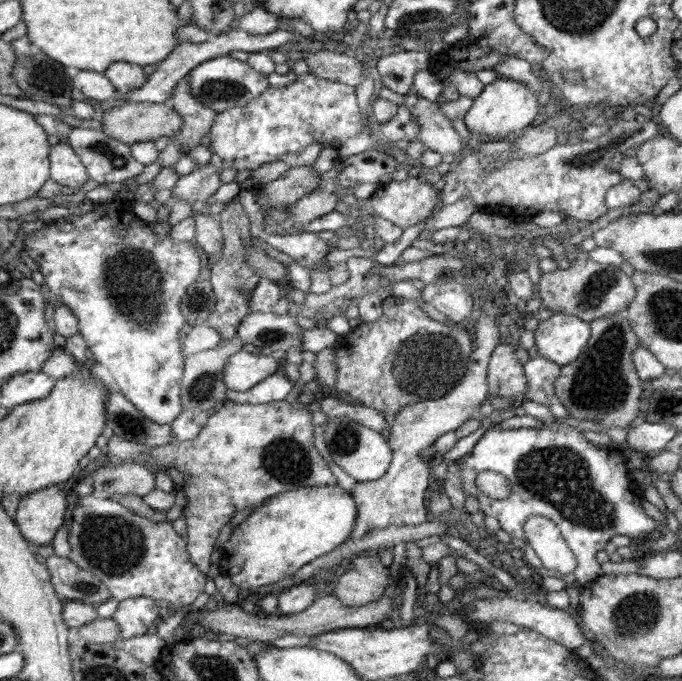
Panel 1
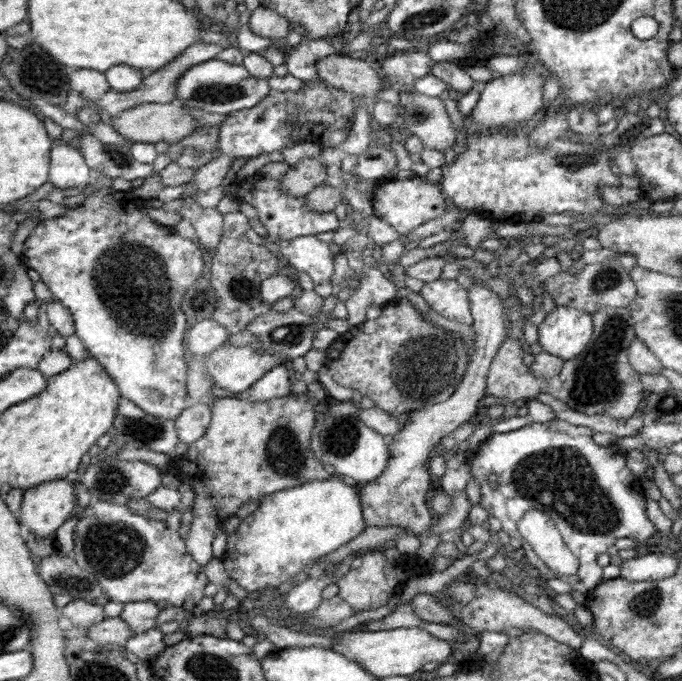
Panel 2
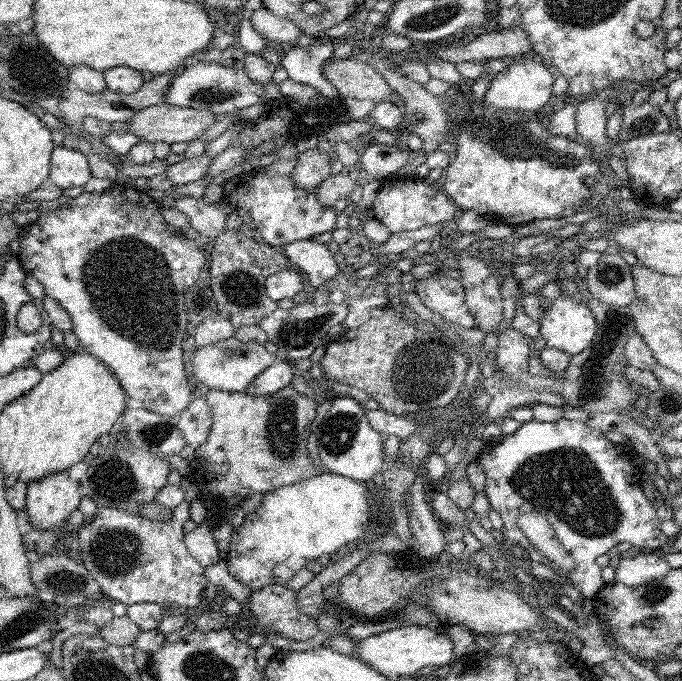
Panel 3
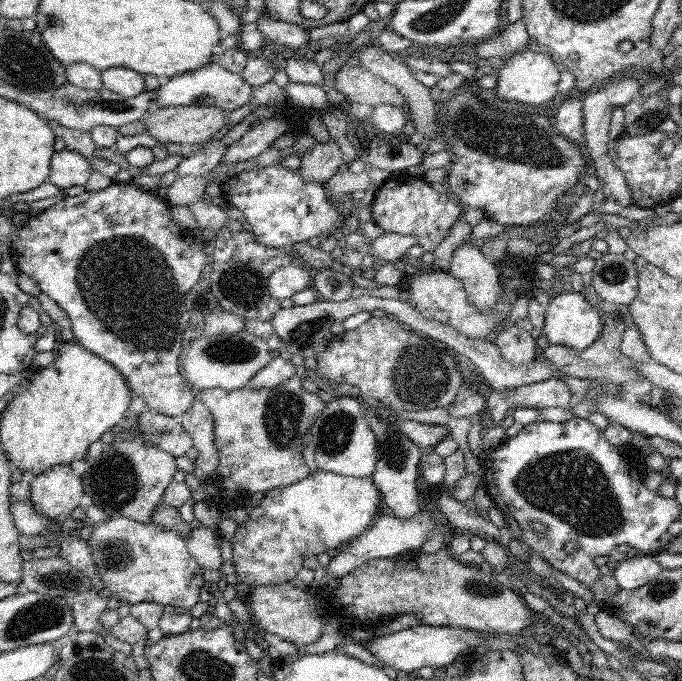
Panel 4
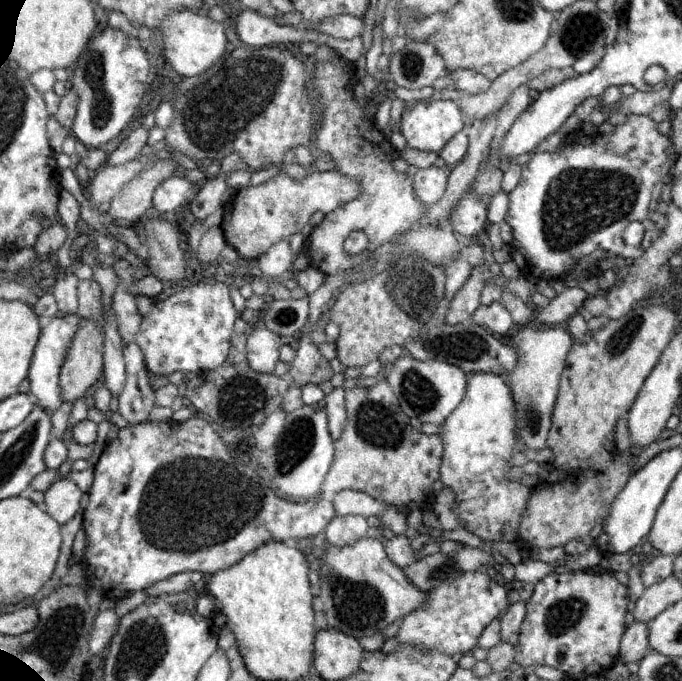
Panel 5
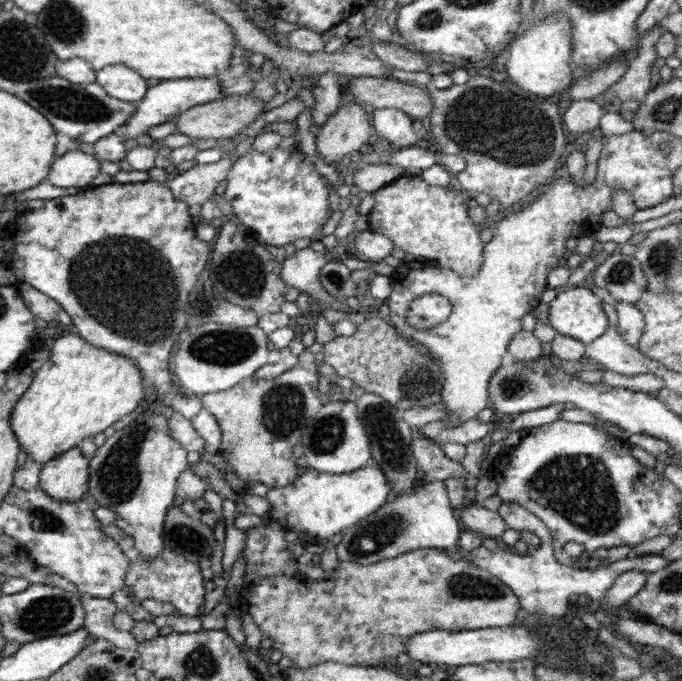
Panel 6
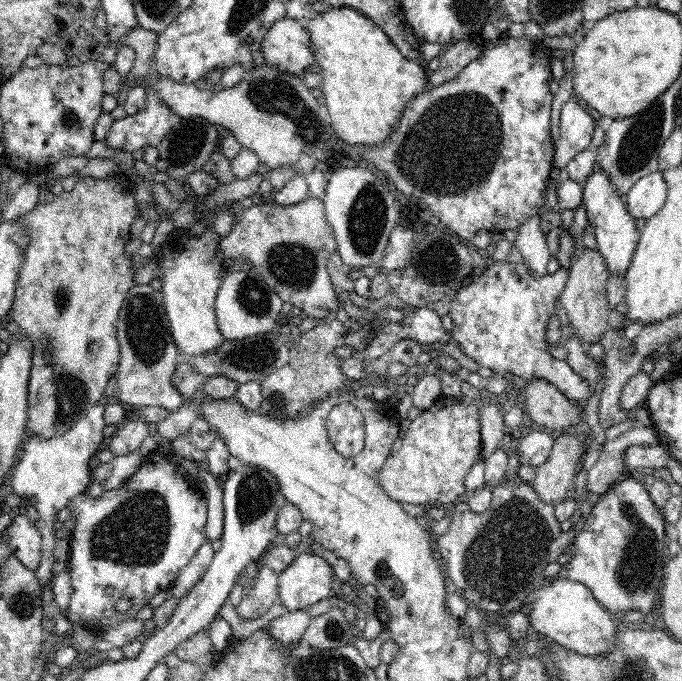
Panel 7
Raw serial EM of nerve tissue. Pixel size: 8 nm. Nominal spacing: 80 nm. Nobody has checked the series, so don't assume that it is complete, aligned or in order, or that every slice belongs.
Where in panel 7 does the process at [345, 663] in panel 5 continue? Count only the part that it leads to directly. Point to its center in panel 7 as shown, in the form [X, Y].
[286, 47]

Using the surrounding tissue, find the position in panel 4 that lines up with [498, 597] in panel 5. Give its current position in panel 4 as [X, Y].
[188, 600]

